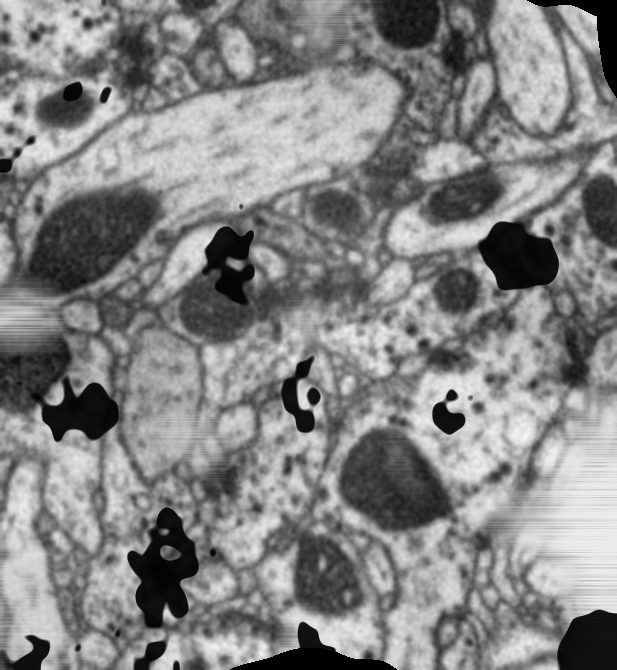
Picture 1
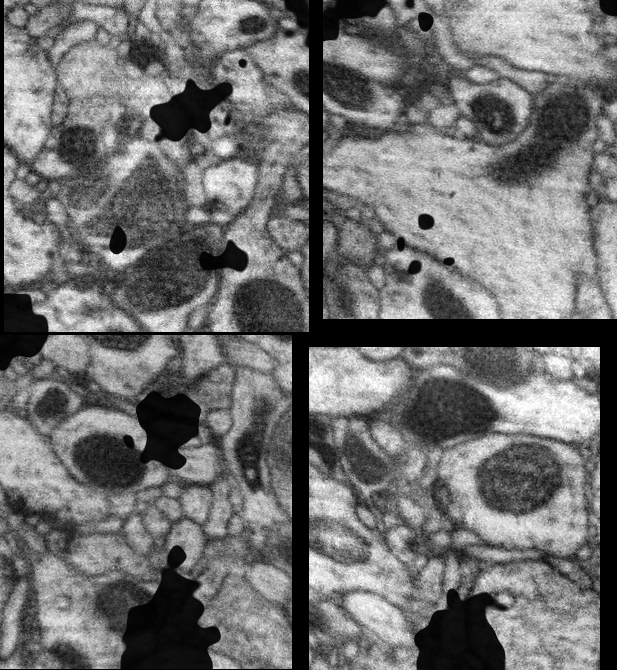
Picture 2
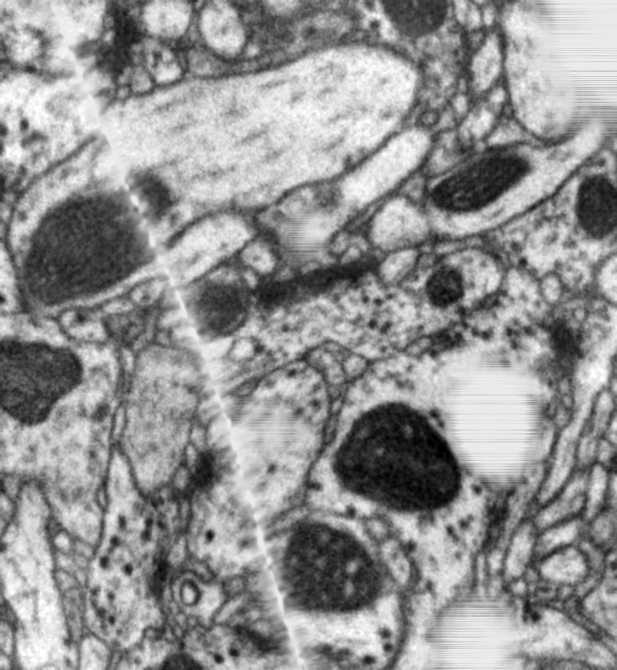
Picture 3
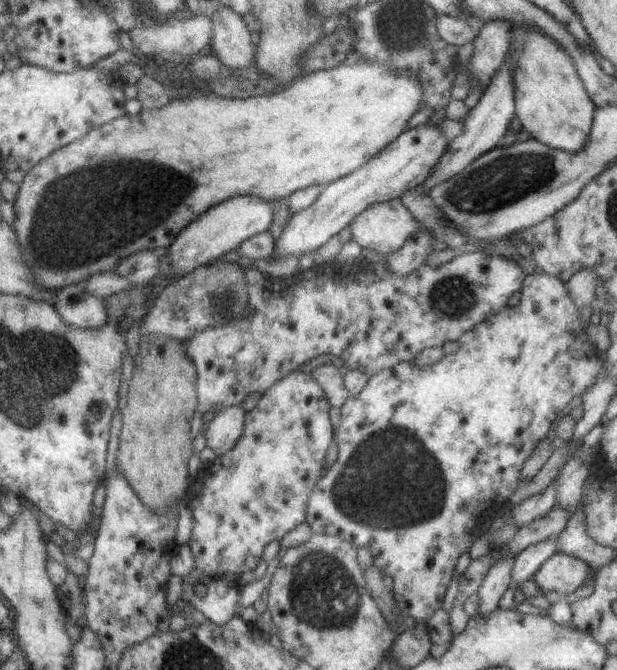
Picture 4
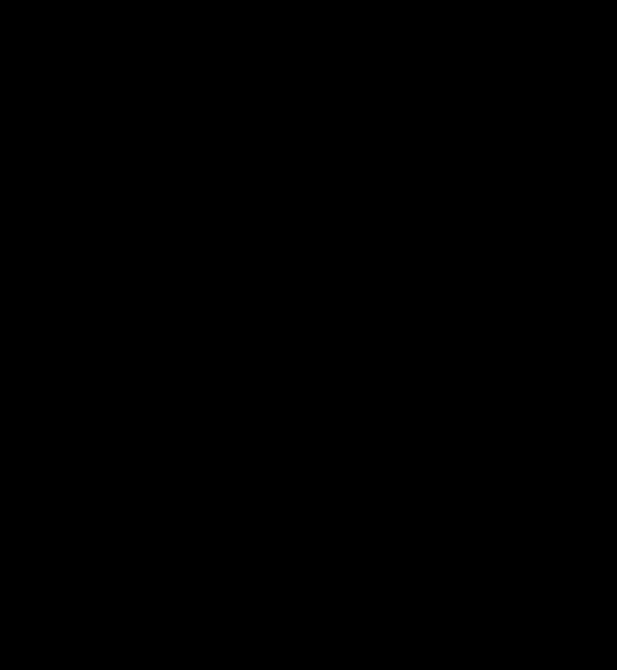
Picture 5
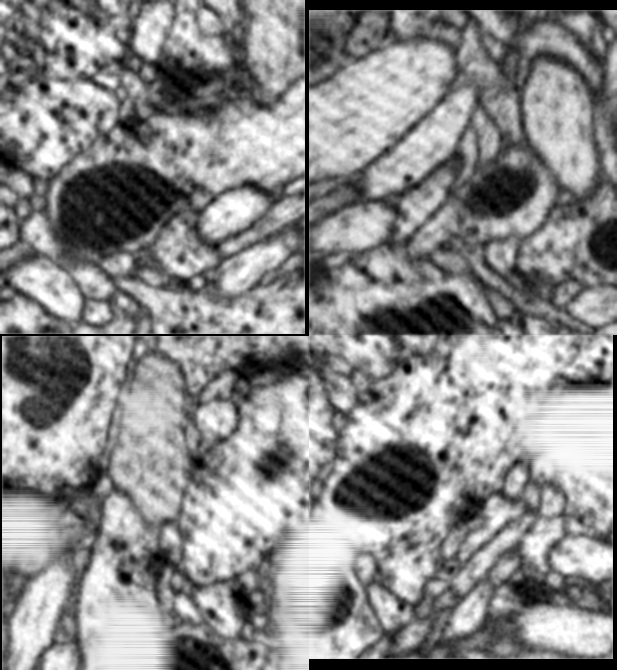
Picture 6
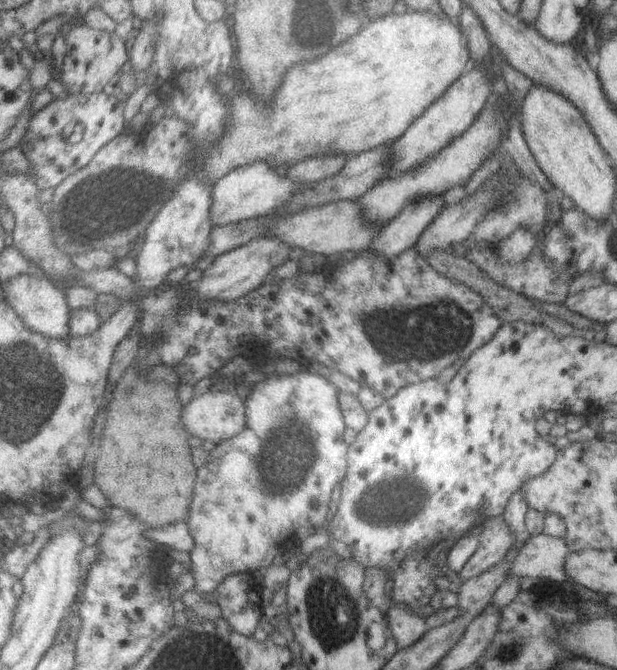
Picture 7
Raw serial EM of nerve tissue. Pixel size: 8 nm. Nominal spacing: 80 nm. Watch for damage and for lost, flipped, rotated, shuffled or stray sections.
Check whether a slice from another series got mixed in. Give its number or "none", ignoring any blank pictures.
2

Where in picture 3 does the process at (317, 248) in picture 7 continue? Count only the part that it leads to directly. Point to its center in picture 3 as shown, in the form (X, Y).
(491, 188)

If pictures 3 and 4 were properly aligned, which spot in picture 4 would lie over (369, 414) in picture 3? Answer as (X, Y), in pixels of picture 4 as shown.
(368, 439)

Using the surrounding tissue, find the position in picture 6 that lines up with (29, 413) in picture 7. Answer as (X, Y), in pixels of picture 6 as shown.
(57, 399)

